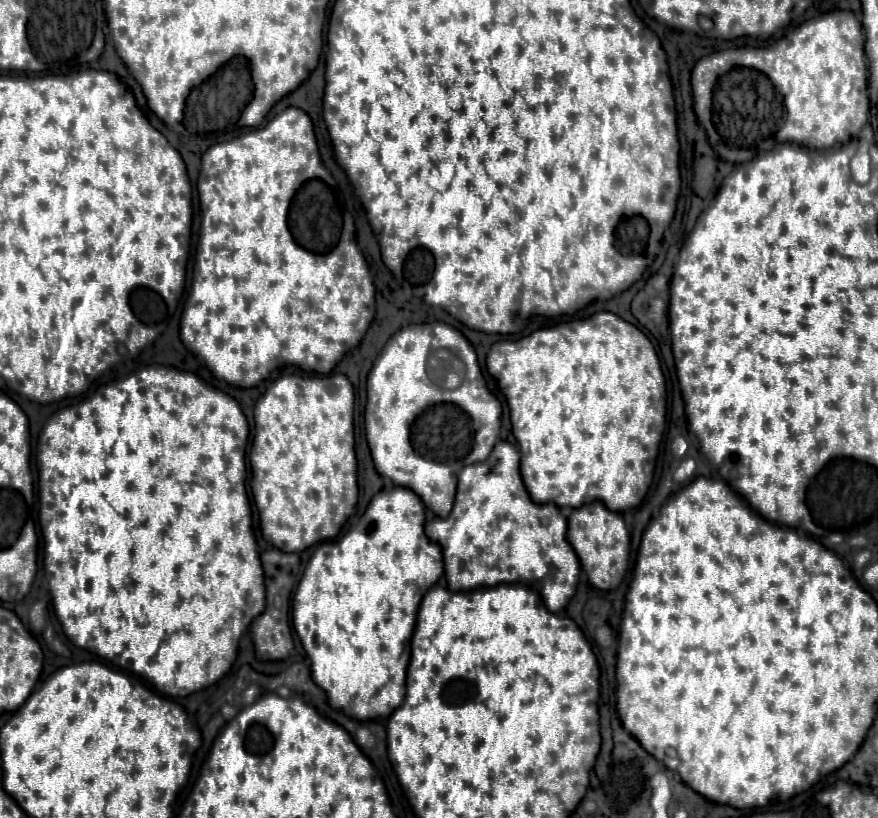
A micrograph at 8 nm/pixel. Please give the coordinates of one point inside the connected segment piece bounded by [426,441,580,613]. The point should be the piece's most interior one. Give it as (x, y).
(495, 534)

